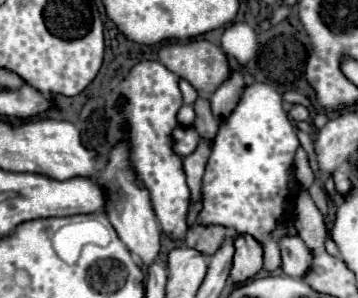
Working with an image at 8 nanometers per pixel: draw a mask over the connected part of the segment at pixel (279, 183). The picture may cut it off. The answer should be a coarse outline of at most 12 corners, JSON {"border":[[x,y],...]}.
{"border":[[244,89],[202,179],[198,223],[250,233],[264,269],[300,147],[282,97]]}

